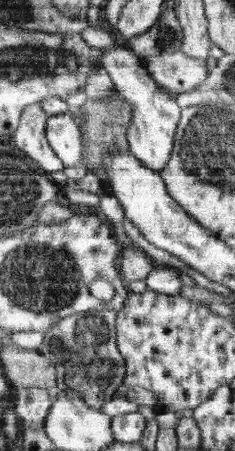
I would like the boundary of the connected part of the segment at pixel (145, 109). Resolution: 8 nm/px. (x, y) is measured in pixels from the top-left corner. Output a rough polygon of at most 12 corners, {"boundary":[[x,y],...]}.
{"boundary":[[127,45],[103,66],[132,103],[131,152],[162,173],[183,108]]}

